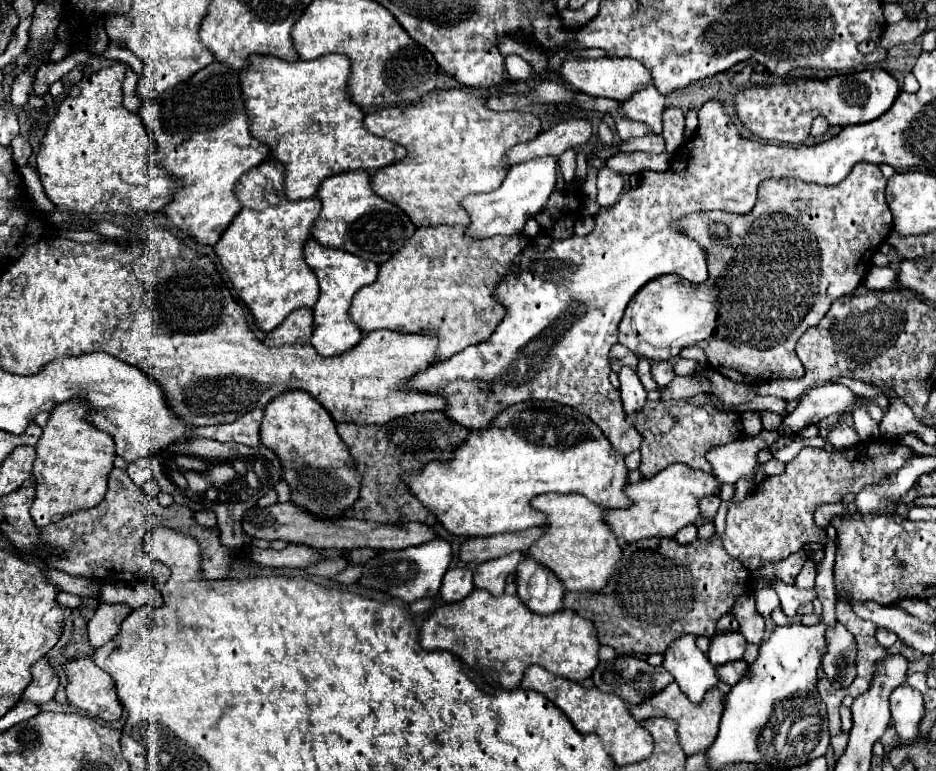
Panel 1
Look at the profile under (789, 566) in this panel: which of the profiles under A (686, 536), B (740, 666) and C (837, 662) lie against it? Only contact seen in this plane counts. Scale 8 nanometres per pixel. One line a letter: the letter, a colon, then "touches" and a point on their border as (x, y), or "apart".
A: apart
B: apart
C: apart

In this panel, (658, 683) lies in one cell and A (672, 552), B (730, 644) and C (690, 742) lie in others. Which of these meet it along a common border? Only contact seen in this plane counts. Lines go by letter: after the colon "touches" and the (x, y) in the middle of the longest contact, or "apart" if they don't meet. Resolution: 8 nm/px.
A: touches (632, 655)
B: apart
C: touches (652, 696)

